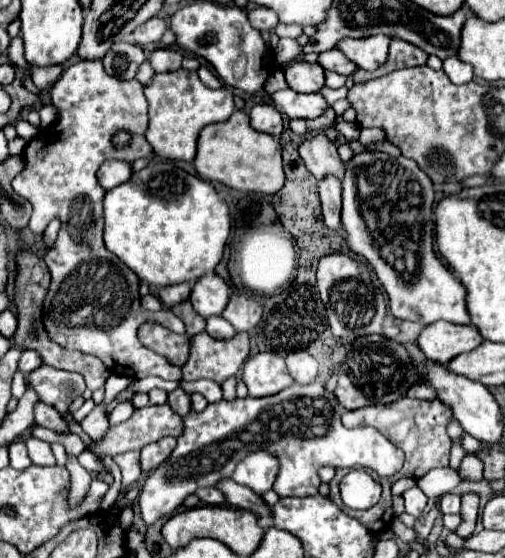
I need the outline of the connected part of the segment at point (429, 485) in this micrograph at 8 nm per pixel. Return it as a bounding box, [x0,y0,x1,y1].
[416,466,461,517]

